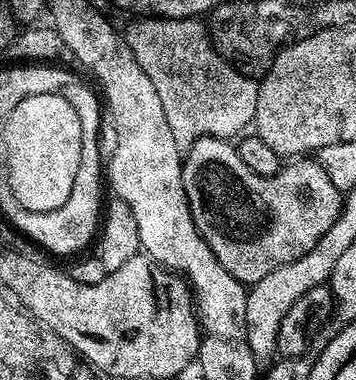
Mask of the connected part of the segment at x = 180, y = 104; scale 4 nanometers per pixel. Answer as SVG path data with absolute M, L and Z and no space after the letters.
M145 17L136 20L126 30L128 47L134 52L134 60L150 76L150 84L154 84L154 92L158 92L158 100L162 100L162 112L166 112L166 124L170 124L170 133L174 136L174 144L182 152L188 151L199 138L227 138L232 134L239 135L253 125L258 108L259 85L247 74L241 74L214 45L205 23L196 18L154 18Z

